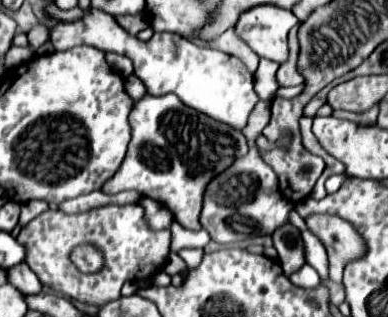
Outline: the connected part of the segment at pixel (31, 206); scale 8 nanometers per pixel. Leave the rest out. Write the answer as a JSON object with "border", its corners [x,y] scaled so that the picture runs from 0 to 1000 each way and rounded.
{"border":[[[80,631],[80,637],[59,644],[54,650],[54,681],[49,681],[49,713],[64,713],[80,688],[95,688],[116,662],[121,662],[121,644],[101,637],[101,631]]]}

